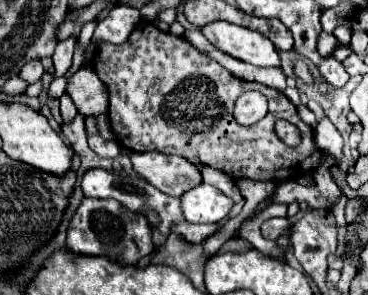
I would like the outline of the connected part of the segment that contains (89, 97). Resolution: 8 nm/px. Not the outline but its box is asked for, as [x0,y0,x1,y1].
[66,67,108,117]

